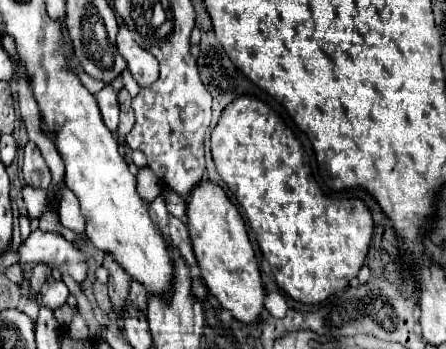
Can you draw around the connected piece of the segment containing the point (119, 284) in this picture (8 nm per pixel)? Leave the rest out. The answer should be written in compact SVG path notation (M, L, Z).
M104 255L102 267L108 271L110 281L108 281L108 289L110 289L110 301L112 307L120 313L122 305L128 301L128 285L130 285L130 275L126 273L126 269L110 255Z

